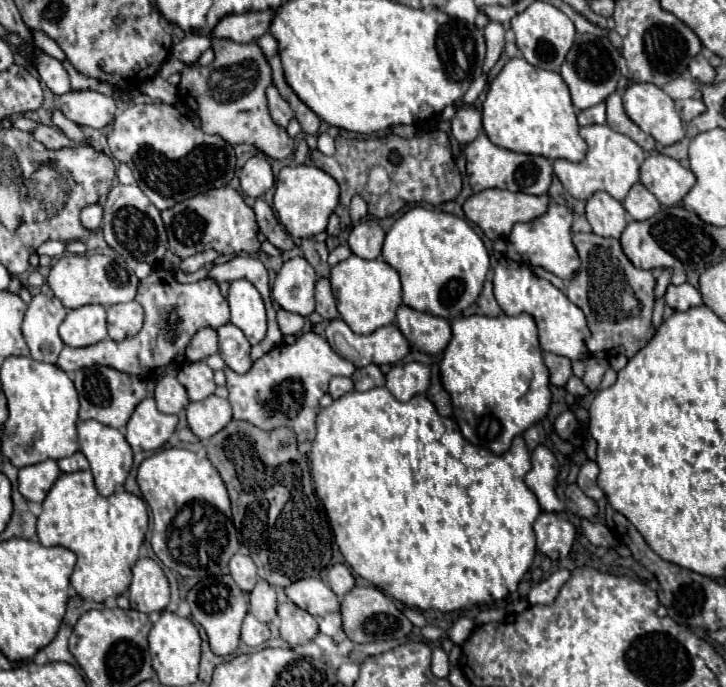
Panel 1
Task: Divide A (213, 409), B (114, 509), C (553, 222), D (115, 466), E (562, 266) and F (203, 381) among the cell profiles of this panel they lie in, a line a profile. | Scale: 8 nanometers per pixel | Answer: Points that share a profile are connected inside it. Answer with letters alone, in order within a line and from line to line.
A
B
C E
D
F

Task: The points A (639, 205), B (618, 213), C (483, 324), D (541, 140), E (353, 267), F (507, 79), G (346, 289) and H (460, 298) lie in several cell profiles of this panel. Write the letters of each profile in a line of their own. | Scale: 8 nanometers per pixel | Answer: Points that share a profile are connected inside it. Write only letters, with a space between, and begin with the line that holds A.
A
B
C
D F
E G
H

